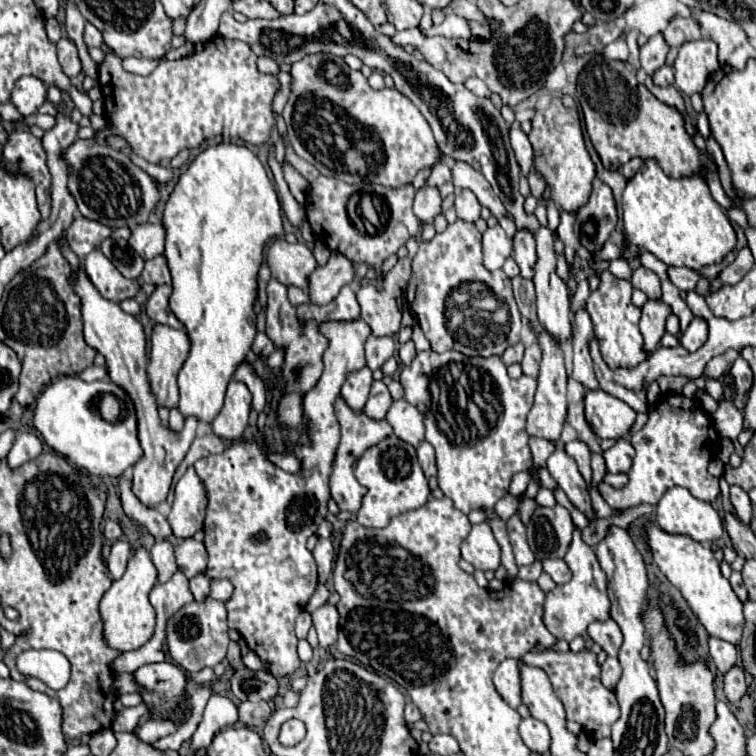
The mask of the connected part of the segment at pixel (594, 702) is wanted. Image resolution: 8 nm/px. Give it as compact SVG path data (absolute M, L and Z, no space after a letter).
M584 648L580 652L572 652L572 650L568 652L554 652L554 650L528 652L526 656L522 656L520 662L526 666L542 668L548 674L554 694L564 704L568 720L580 722L594 740L610 736L610 728L618 720L618 702L616 702L614 692L604 688L604 684L600 682L600 664L592 650Z

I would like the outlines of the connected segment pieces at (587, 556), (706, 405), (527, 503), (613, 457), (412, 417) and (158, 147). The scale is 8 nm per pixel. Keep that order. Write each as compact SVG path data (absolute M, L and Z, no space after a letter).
M574 528L572 544L564 556L564 562L572 570L572 580L568 584L556 586L546 594L544 624L558 640L570 642L574 636L584 636L584 640L590 640L586 634L586 628L594 620L610 618L610 600L606 596L606 574L598 564L598 556L594 548L582 540L580 528Z
M698 389L696 395L698 396L703 408L709 414L714 413L718 409L719 403L716 402L705 390Z
M526 498L526 500L522 500L522 506L520 506L520 518L522 518L524 524L528 524L528 520L530 520L530 516L534 514L536 508L538 508L538 502L536 502L534 498Z
M620 438L610 450L604 452L604 460L606 460L606 466L608 466L610 474L618 474L618 472L626 474L630 470L632 458L634 458L634 448L624 438Z
M404 398L392 402L390 410L386 412L386 420L394 428L396 436L402 438L404 442L418 446L424 440L422 414L418 412L416 406L408 404Z
M214 36L212 40L208 40L200 52L192 52L178 60L160 60L158 66L148 76L126 72L122 68L122 60L116 54L106 52L106 58L98 64L98 84L104 94L104 106L110 128L98 132L96 138L108 134L120 134L132 144L132 150L138 156L142 156L150 164L160 166L170 166L170 160L178 152L182 152L184 148L186 150L198 148L200 144L204 144L214 136L226 134L230 138L240 138L254 146L268 144L274 128L272 100L280 88L276 76L258 72L256 56L246 42L226 40L222 36Z

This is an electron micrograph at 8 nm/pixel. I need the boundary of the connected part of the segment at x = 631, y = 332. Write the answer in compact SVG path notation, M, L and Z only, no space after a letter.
M610 272L600 274L600 288L592 292L586 300L586 310L594 324L594 334L600 344L600 352L604 362L610 368L634 368L642 360L646 360L650 354L644 350L644 340L638 330L640 320L640 308L632 304L632 284L630 280L616 278Z

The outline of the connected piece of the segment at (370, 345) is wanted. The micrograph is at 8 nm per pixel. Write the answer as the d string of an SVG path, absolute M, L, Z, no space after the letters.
M370 336L366 340L366 366L370 370L376 370L376 368L382 368L382 364L396 352L396 342L394 338L390 336L382 336L382 338L376 338L376 336Z

